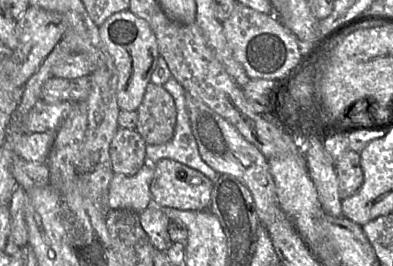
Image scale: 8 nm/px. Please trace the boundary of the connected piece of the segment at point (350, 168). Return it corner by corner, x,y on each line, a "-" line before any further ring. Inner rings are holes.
345,151
334,161
338,178
339,194
342,199
353,196
362,186
364,175
361,168
360,153

